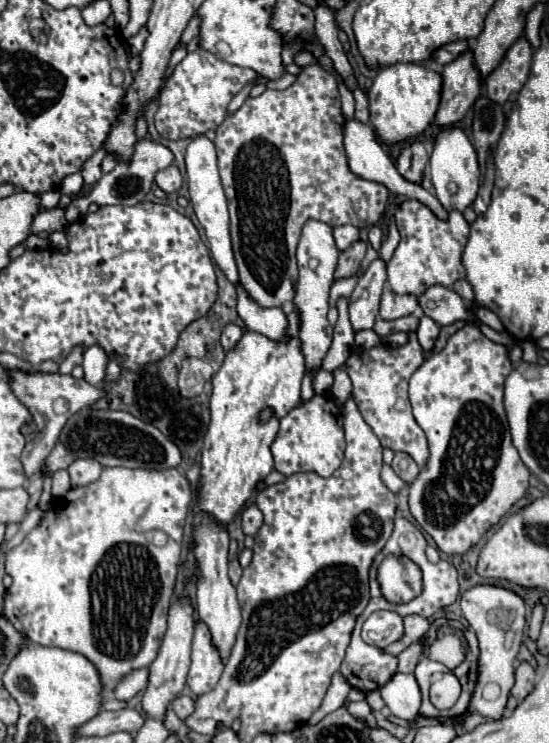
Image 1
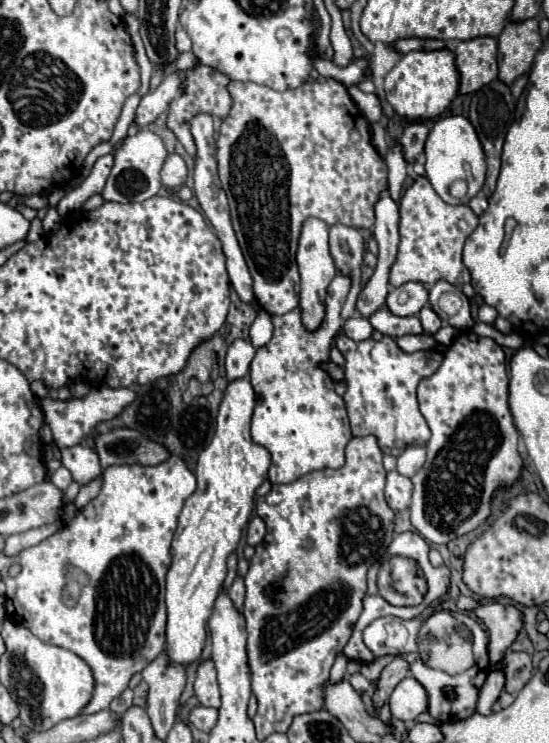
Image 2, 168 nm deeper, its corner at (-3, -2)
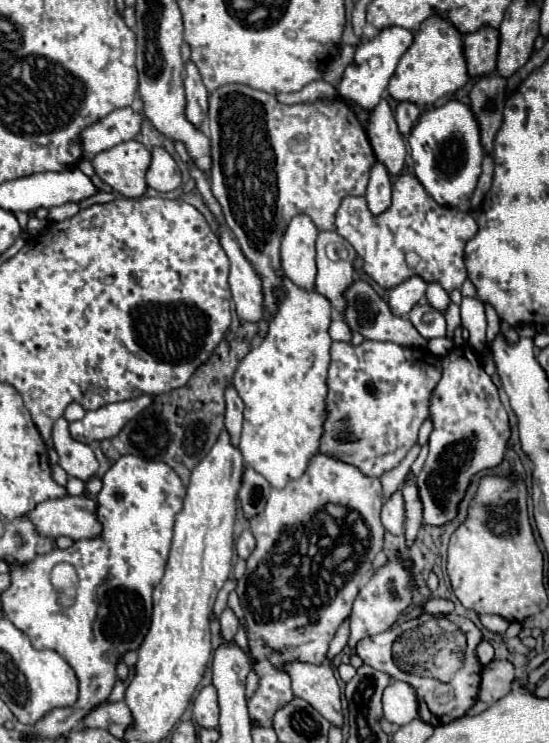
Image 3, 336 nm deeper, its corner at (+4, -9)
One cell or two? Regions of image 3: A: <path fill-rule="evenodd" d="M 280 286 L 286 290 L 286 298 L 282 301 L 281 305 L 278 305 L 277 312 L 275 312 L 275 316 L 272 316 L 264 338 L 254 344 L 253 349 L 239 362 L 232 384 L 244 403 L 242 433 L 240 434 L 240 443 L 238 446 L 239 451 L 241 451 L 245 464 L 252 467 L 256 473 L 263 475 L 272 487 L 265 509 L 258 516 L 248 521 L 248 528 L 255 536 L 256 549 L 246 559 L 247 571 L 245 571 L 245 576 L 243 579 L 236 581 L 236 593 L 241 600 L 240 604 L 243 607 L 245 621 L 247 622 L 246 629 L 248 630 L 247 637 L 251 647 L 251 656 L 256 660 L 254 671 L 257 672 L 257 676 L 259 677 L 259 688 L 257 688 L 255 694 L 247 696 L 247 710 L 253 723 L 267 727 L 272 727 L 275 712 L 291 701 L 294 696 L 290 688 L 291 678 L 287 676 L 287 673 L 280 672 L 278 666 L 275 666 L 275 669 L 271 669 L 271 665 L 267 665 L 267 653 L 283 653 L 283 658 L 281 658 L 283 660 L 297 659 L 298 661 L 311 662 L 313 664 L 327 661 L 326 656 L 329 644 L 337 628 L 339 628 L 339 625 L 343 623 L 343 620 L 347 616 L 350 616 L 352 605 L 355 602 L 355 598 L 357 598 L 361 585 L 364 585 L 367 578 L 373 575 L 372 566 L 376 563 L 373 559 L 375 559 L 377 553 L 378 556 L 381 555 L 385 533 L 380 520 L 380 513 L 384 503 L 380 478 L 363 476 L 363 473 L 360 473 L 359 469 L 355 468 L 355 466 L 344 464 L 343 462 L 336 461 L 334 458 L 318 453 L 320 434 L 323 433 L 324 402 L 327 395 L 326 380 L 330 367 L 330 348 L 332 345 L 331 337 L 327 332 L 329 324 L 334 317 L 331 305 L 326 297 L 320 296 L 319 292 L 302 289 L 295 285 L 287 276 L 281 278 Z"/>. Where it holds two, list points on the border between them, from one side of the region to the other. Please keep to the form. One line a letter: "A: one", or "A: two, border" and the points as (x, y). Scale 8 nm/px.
A: two, border (317, 453), (307, 462), (306, 469), (295, 480), (291, 480), (283, 488), (272, 488)

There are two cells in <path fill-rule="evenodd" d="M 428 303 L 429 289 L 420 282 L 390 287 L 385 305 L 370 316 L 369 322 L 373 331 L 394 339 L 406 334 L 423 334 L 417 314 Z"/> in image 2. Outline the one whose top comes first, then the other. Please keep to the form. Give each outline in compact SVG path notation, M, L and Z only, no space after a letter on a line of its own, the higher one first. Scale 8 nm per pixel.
M407 282L399 288L390 287L386 309L400 317L415 316L429 303L429 289L420 282Z
M386 305L376 310L370 316L369 322L373 327L373 331L381 332L383 336L399 338L406 334L423 334L422 323L418 319L418 315L400 317L390 313L386 309Z

